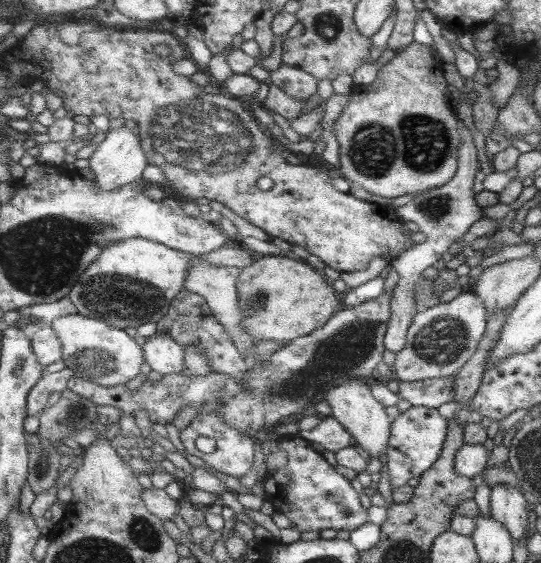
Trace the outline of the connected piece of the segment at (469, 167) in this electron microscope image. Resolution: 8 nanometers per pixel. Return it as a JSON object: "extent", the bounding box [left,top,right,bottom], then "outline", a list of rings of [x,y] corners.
{"extent":[385,120,484,355],"outline":[[[460,120],[461,149],[459,151],[460,167],[455,178],[452,178],[445,186],[432,188],[424,193],[418,193],[412,201],[396,207],[395,211],[400,219],[418,224],[419,231],[426,234],[427,240],[421,244],[411,247],[402,252],[397,258],[390,261],[390,265],[399,274],[399,283],[392,298],[392,317],[387,322],[385,347],[388,351],[399,355],[408,340],[408,330],[412,325],[417,307],[415,308],[415,292],[418,282],[423,278],[423,270],[433,266],[435,262],[443,259],[449,252],[449,248],[459,242],[469,228],[481,220],[484,215],[484,208],[477,202],[475,193],[475,174],[479,172],[479,162],[477,161],[477,148],[473,144],[473,134],[463,125]]]}

